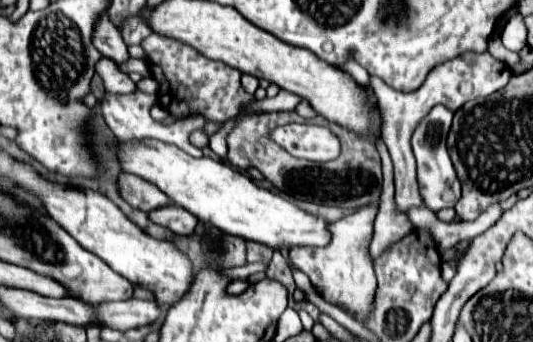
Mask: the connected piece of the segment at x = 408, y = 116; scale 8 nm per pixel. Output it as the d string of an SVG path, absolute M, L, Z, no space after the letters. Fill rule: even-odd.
M464 53L452 61L446 61L430 71L426 81L418 91L412 93L400 93L392 87L388 87L380 77L370 77L370 85L378 97L378 107L382 113L382 137L388 145L392 163L394 163L394 181L396 181L396 205L400 211L408 211L414 205L422 205L416 183L416 161L410 145L410 137L416 129L416 125L430 113L430 109L438 103L450 107L452 111L460 109L466 101L476 97L488 97L502 89L509 82L512 76L507 66L496 61L492 55L476 55L476 53Z

